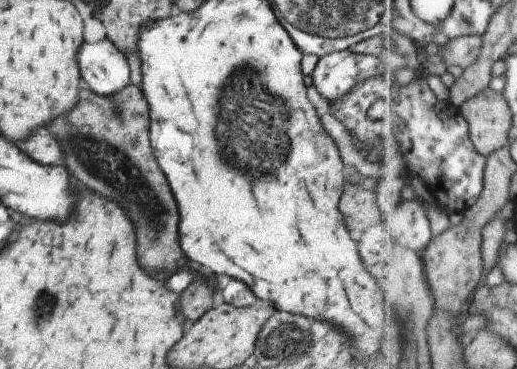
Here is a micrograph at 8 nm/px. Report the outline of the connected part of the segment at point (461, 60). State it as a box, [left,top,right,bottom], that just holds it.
[440,35,485,69]

